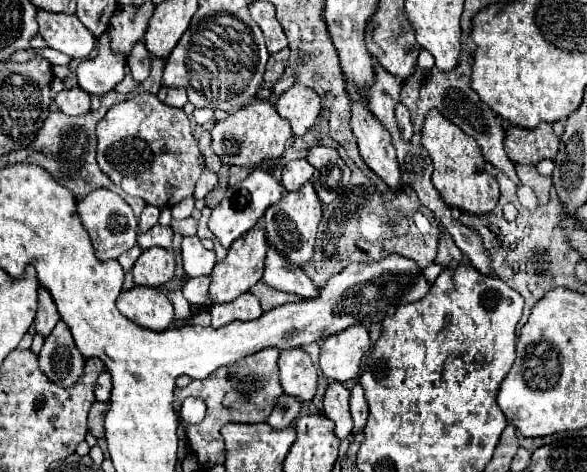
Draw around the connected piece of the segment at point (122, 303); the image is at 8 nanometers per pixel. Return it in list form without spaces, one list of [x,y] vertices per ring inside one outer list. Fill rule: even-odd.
[[[135,286],[129,292],[121,292],[117,298],[117,310],[135,322],[137,326],[161,332],[173,322],[173,304],[159,288]]]

